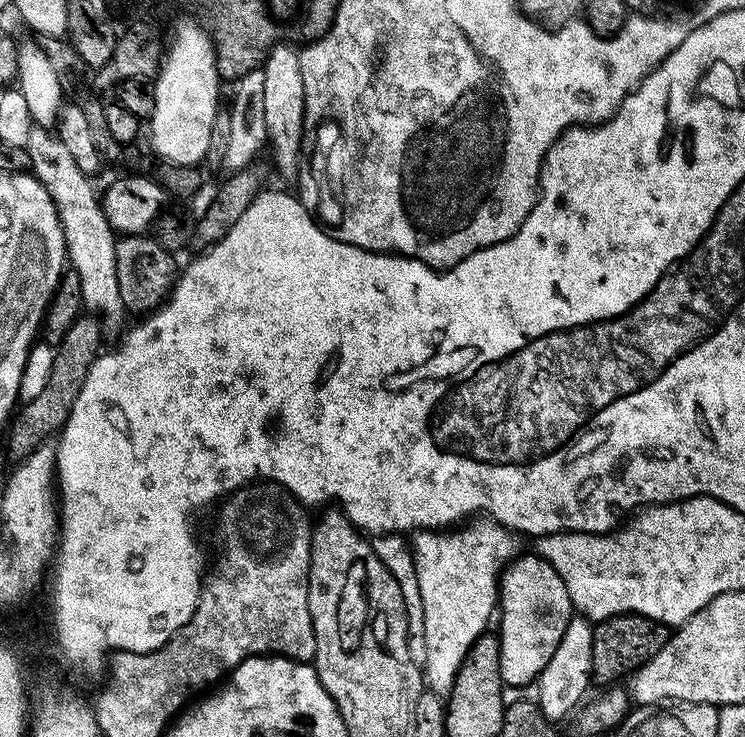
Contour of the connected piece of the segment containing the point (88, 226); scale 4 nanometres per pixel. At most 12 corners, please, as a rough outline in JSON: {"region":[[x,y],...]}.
{"region":[[33,125],[24,150],[63,226],[83,307],[107,333],[126,314],[117,237],[64,142]]}

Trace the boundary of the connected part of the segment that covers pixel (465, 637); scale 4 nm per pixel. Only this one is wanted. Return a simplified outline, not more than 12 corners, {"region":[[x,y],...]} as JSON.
{"region":[[509,529],[372,540],[401,591],[410,658],[451,692],[493,619]]}

